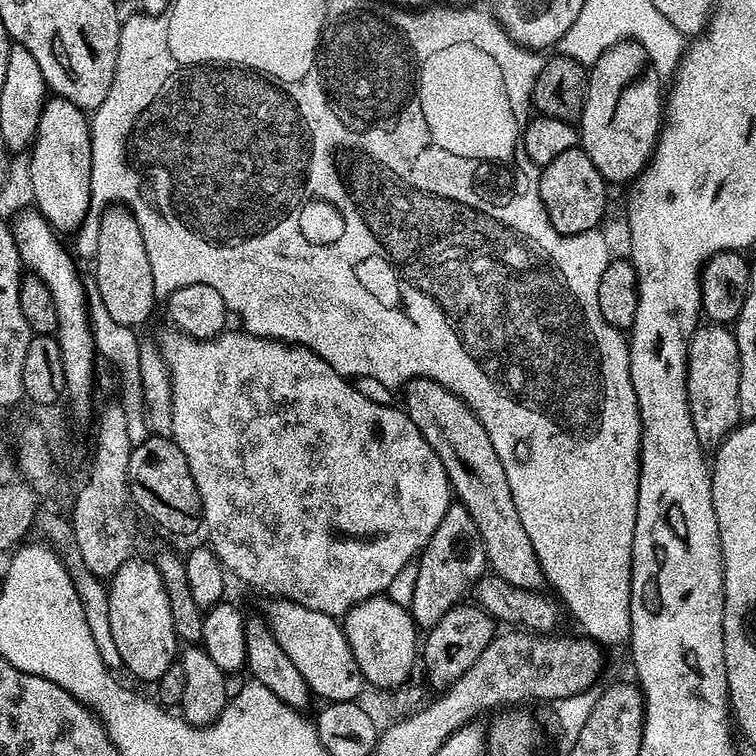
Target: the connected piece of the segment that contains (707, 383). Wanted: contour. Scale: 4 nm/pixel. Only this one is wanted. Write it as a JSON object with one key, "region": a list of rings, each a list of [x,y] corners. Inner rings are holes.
{"region":[[[705,323],[692,333],[688,341],[688,401],[690,418],[698,434],[698,442],[706,450],[719,448],[720,443],[741,423],[738,406],[738,382],[740,381],[740,355],[735,335],[725,325]]]}

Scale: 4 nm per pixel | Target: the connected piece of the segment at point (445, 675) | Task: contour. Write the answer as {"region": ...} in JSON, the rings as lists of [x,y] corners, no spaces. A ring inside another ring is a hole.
{"region":[[[461,602],[442,616],[433,628],[427,629],[422,640],[422,672],[428,675],[428,680],[436,690],[447,690],[451,684],[458,682],[474,662],[478,662],[482,650],[490,646],[490,642],[498,635],[498,624],[485,612],[485,609]]]}

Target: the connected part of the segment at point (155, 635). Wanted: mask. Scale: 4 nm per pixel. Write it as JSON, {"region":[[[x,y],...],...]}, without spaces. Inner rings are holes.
{"region":[[[133,558],[111,577],[107,590],[110,630],[114,633],[118,654],[122,654],[124,668],[140,680],[159,682],[178,656],[178,637],[174,630],[174,618],[170,618],[170,598],[166,598],[166,586],[162,586],[162,574],[158,574],[151,559]]]}

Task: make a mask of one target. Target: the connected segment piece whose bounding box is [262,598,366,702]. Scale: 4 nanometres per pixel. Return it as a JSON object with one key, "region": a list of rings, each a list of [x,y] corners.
{"region":[[[272,598],[267,603],[268,609],[263,609],[262,615],[268,619],[274,638],[278,638],[278,646],[286,650],[290,662],[298,666],[298,674],[306,678],[313,697],[321,696],[324,702],[359,701],[360,691],[366,688],[366,681],[358,670],[354,650],[350,650],[350,642],[346,640],[341,621],[318,610],[310,610],[298,602]]]}

